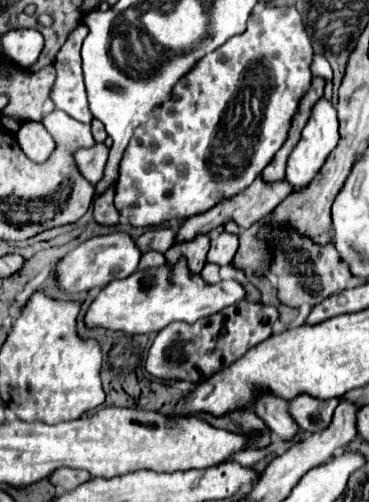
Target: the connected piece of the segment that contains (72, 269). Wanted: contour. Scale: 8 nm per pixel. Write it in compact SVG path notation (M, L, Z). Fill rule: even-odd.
M112 232L112 234L88 238L78 248L68 252L60 260L56 274L58 274L62 290L68 292L68 294L76 294L76 292L82 292L82 290L96 288L96 286L104 288L114 278L130 276L138 268L140 256L142 256L140 248L136 246L136 242L134 242L134 238L130 234L126 234L126 232Z

